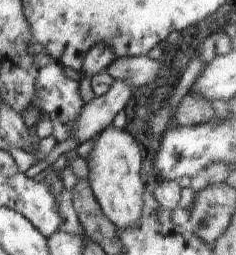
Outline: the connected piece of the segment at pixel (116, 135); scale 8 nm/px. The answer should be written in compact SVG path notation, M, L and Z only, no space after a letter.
M108 125L98 136L92 150L88 154L86 162L88 164L89 180L92 192L101 206L103 213L115 224L116 228L123 229L131 224L137 223L143 217L143 188L140 180L140 164L142 156L140 148L136 144L134 137L125 129L120 130L114 125Z

